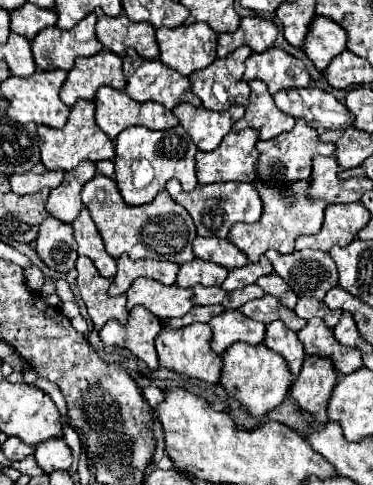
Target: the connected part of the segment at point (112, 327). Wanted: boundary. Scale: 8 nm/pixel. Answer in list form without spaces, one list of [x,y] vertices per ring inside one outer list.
[[[135,306],[129,312],[127,324],[119,324],[115,320],[107,322],[99,332],[99,338],[105,346],[119,346],[131,350],[137,358],[141,358],[149,370],[157,370],[157,354],[155,354],[155,336],[161,332],[161,320],[151,314],[143,306]]]

